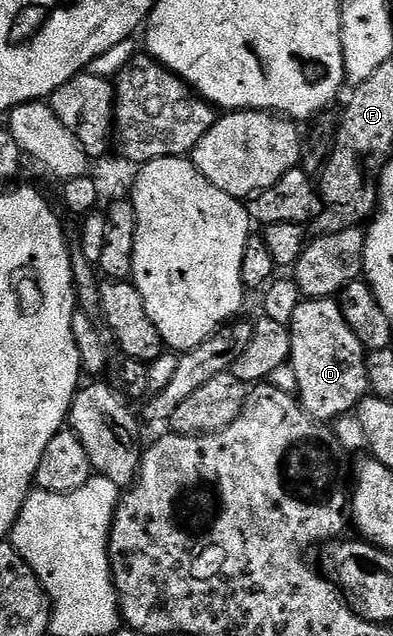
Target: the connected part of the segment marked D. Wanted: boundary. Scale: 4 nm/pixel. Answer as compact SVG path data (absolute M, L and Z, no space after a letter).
M313 297L310 299L300 300L297 311L293 311L293 319L289 326L291 330L291 360L289 364L293 367L293 375L297 375L297 400L304 413L307 413L314 421L322 421L324 423L334 422L340 417L346 417L352 411L358 410L360 401L368 396L369 386L367 383L367 355L368 350L363 348L357 337L353 335L353 331L347 323L344 316L341 315L338 300L329 297Z

